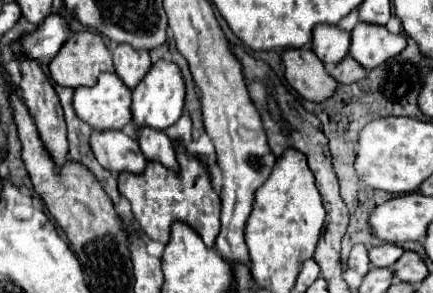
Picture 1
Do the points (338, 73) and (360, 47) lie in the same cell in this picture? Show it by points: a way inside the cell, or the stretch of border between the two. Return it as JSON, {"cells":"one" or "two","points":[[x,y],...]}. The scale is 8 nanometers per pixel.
{"cells":"two","points":[[349,53],[352,56],[352,59],[355,59],[357,62],[359,62],[361,66],[364,66],[366,69],[368,69]]}

